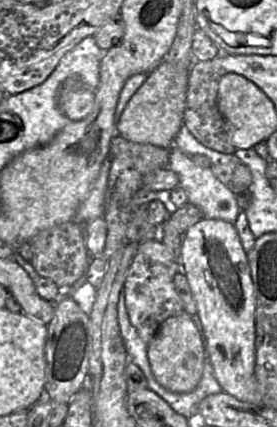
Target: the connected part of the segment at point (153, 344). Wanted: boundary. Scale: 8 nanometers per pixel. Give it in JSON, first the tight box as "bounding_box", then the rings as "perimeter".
{"bounding_box":[147,311,204,393],"perimeter":[[[185,311],[167,318],[147,347],[151,371],[156,381],[175,393],[193,391],[201,380],[204,368],[204,347],[195,322]]]}

